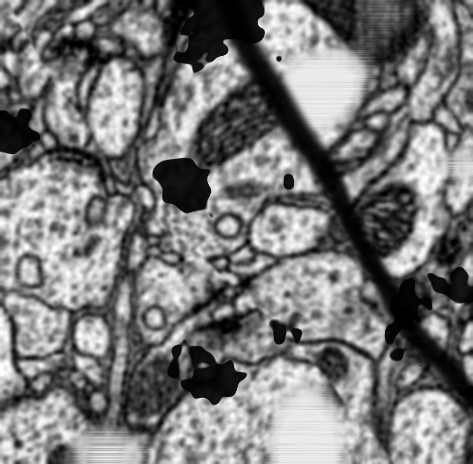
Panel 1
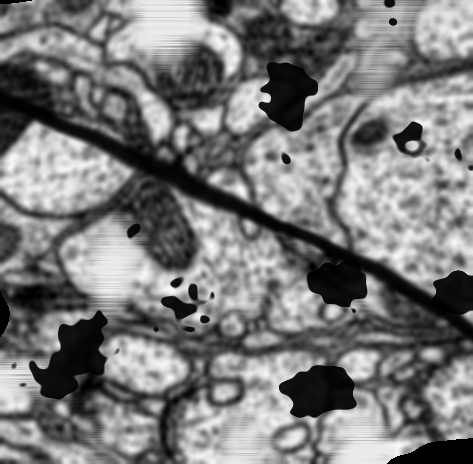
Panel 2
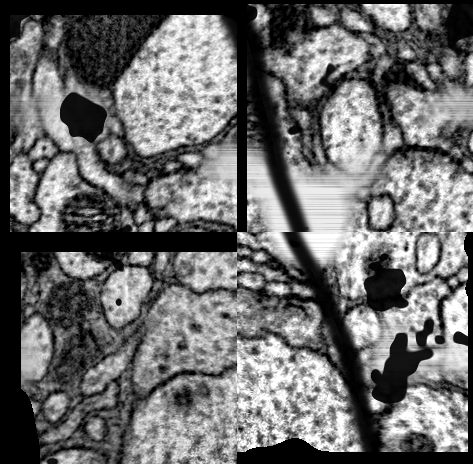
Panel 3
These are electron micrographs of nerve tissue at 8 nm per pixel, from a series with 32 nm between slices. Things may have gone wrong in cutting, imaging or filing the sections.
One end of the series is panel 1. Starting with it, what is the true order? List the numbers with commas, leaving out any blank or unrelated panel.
1, 2, 3

